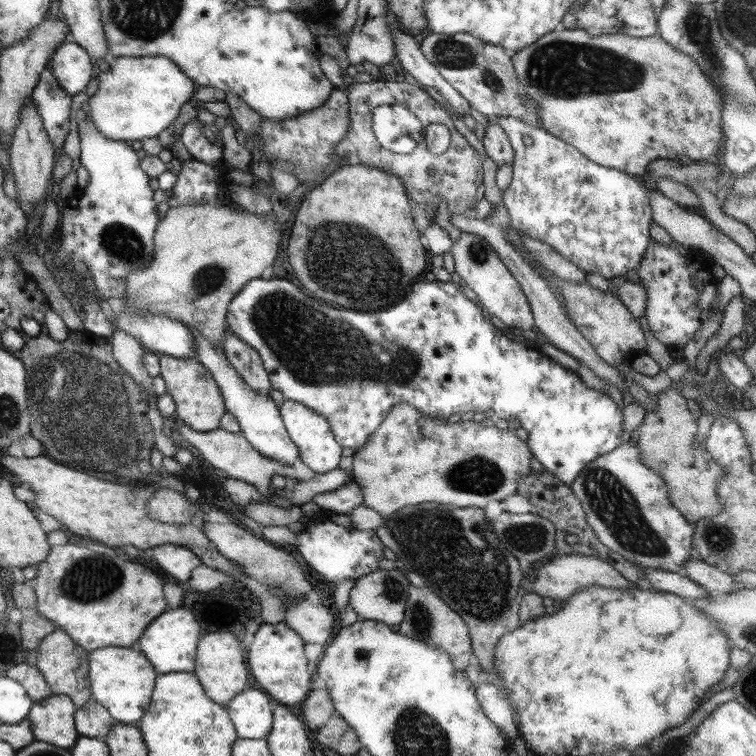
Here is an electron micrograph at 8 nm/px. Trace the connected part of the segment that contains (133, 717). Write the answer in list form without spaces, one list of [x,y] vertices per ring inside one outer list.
[[[101,647],[89,653],[89,678],[93,698],[108,710],[117,723],[136,725],[141,720],[152,700],[157,677],[151,663],[136,647]]]

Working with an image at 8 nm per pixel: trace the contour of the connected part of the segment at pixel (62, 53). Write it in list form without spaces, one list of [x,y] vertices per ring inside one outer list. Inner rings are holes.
[[[65,40],[52,54],[51,72],[69,96],[85,90],[91,80],[91,62],[84,47]]]

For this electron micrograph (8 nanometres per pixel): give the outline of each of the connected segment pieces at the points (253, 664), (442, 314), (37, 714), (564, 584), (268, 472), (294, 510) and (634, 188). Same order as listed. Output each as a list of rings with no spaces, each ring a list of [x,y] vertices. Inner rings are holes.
[[[284,621],[277,624],[261,624],[253,635],[255,638],[247,649],[249,649],[249,670],[255,682],[281,705],[299,702],[309,690],[309,672],[307,672],[307,658],[303,656],[302,638],[299,638],[291,627],[287,628]]]
[[[275,276],[269,280],[253,278],[229,302],[226,324],[233,337],[237,337],[245,345],[251,346],[253,350],[257,351],[257,354],[263,360],[264,369],[268,371],[273,388],[281,392],[283,399],[309,407],[309,410],[313,410],[327,419],[331,431],[336,437],[336,442],[340,443],[342,447],[351,448],[354,452],[364,448],[366,442],[376,432],[384,418],[388,416],[389,411],[393,410],[393,407],[401,402],[407,403],[414,410],[431,418],[447,419],[452,413],[462,415],[468,411],[485,413],[487,410],[492,410],[498,420],[518,420],[520,426],[528,432],[530,445],[534,446],[532,453],[537,462],[543,466],[545,471],[551,476],[555,475],[555,478],[567,487],[576,480],[581,470],[584,470],[585,465],[589,465],[601,454],[611,452],[626,437],[622,432],[625,424],[625,414],[619,412],[619,408],[607,398],[607,395],[587,388],[579,380],[579,377],[575,376],[575,373],[567,372],[567,369],[551,361],[538,348],[531,350],[525,345],[523,346],[523,344],[517,344],[517,341],[512,338],[507,340],[503,336],[501,327],[495,330],[487,320],[481,318],[479,308],[471,300],[465,300],[465,296],[459,292],[459,288],[455,288],[453,280],[451,280],[451,296],[449,296],[449,292],[443,292],[443,284],[439,281],[417,282],[417,284],[413,284],[413,289],[399,304],[395,304],[395,306],[391,306],[387,310],[375,312],[375,314],[361,314],[357,310],[341,310],[341,306],[329,306],[329,302],[319,302],[316,297],[305,294],[305,290],[301,290],[301,286],[297,286],[297,282],[289,282],[289,278]]]
[[[51,695],[33,702],[25,720],[30,722],[34,741],[70,750],[79,737],[75,727],[77,706],[67,695]]]
[[[559,555],[541,566],[537,570],[537,578],[533,582],[533,593],[537,593],[540,597],[547,596],[552,600],[567,601],[573,593],[581,591],[590,586],[613,587],[624,589],[629,587],[637,587],[635,583],[629,582],[620,571],[609,566],[609,563],[603,562],[601,559],[593,558],[591,555]]]
[[[189,425],[175,426],[175,430],[181,436],[184,444],[196,448],[198,454],[205,462],[209,462],[213,468],[225,472],[228,478],[252,484],[263,496],[273,495],[270,492],[269,478],[277,474],[278,469],[285,467],[286,464],[281,464],[276,460],[263,456],[243,438],[242,434],[233,434],[221,428],[210,431],[196,431]]]
[[[252,502],[243,506],[244,516],[260,526],[289,526],[303,517],[299,507],[279,508],[270,502]]]
[[[469,110],[469,115],[484,129],[489,119],[495,121],[507,135],[513,149],[511,181],[501,194],[511,228],[544,242],[583,273],[598,274],[611,282],[621,280],[626,272],[635,271],[639,267],[651,241],[649,229],[653,223],[653,214],[647,190],[638,179],[585,158],[570,143],[549,134],[541,127],[527,126],[518,117],[486,117],[477,110]]]

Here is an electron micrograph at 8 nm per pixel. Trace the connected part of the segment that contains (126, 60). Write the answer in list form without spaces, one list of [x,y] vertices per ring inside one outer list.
[[[162,56],[114,57],[110,59],[107,72],[99,72],[98,82],[89,93],[87,116],[94,122],[96,129],[106,137],[117,141],[138,143],[157,136],[165,130],[173,118],[179,114],[181,104],[185,104],[193,94],[193,81],[170,58]]]

